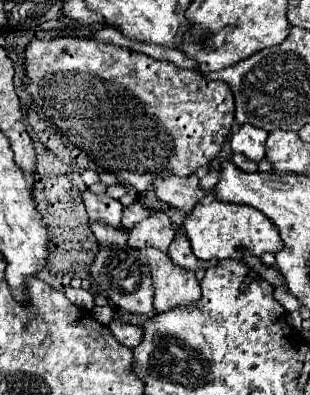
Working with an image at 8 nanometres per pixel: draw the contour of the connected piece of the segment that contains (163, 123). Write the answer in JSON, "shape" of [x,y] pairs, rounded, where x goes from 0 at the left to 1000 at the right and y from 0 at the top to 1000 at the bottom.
{"shape":[[[181,94],[181,99],[103,99],[84,119],[84,195],[77,195],[77,225],[110,246],[110,256],[129,266],[142,291],[168,301],[187,327],[265,382],[284,387],[284,397],[342,438],[361,438],[381,448],[381,458],[426,468],[445,489],[490,484],[490,463],[510,448],[574,443],[574,448],[613,448],[645,423],[671,418],[716,377],[729,342],[742,337],[742,316],[755,311],[755,251],[748,230],[716,205],[665,205],[639,180],[619,175],[581,175],[548,154],[503,154],[471,139],[432,139],[419,124],[394,124],[355,109],[329,109],[310,99],[252,99],[252,94]]]}

